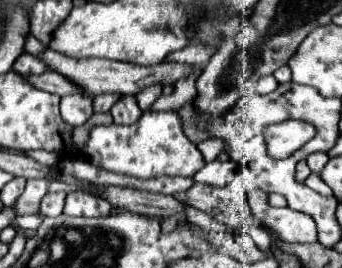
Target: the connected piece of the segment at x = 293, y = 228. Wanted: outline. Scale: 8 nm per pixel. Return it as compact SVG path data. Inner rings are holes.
M254 190L248 194L252 214L256 220L266 226L272 234L276 234L284 242L316 242L316 226L314 220L302 212L292 208L272 208L268 204L268 194L262 190Z

